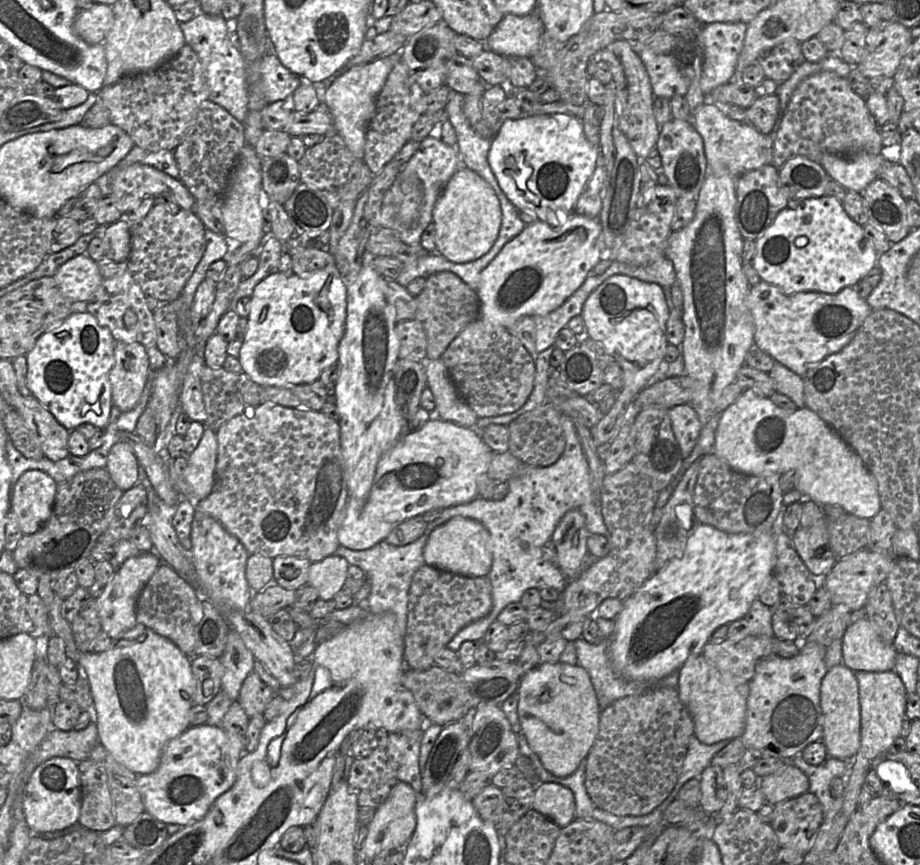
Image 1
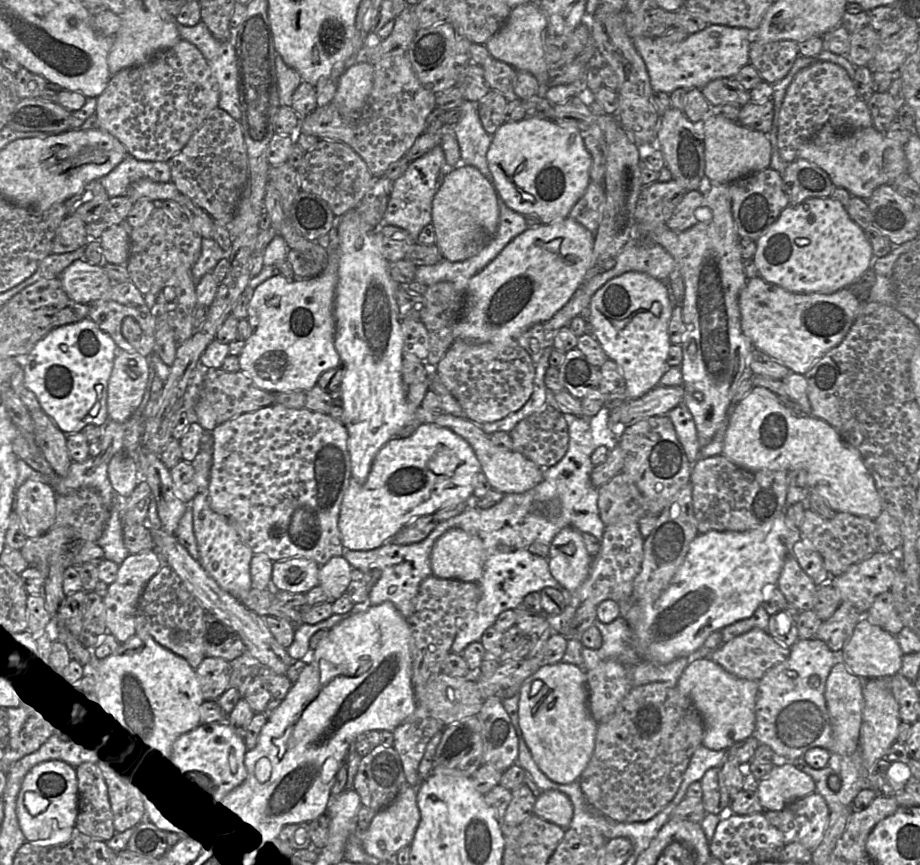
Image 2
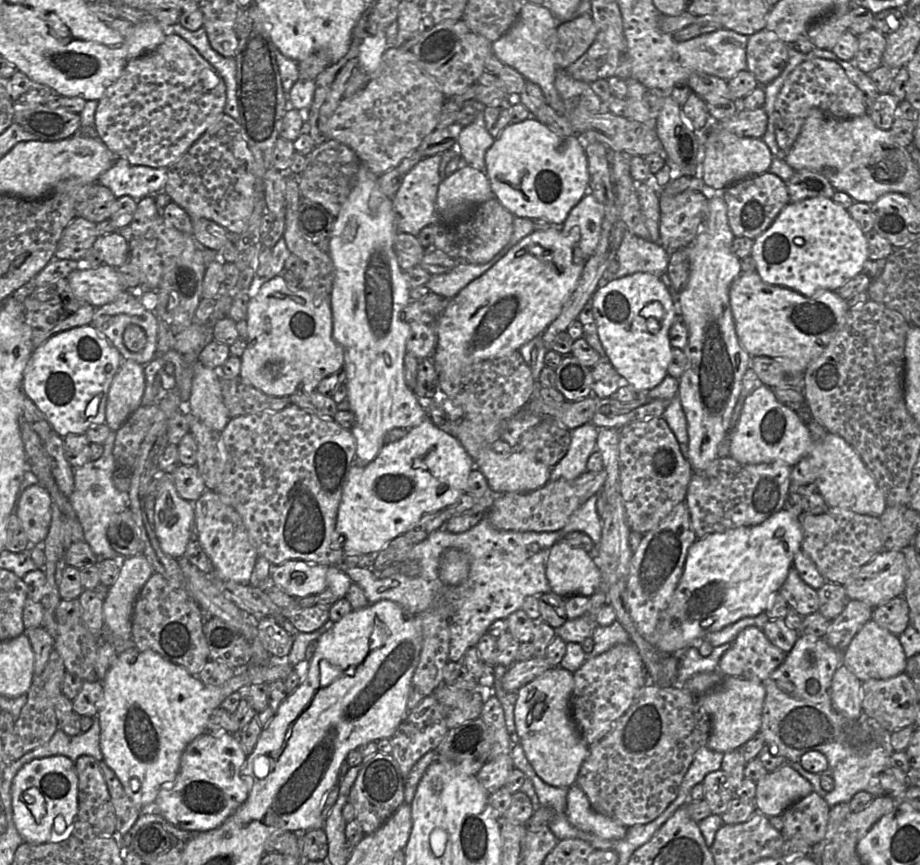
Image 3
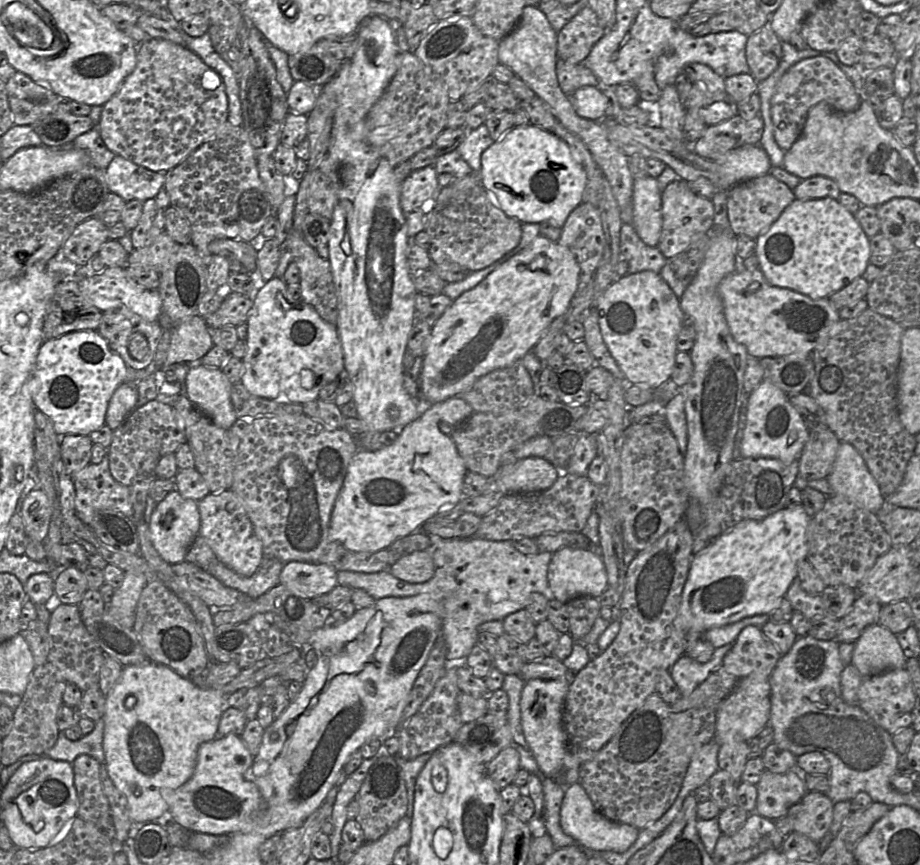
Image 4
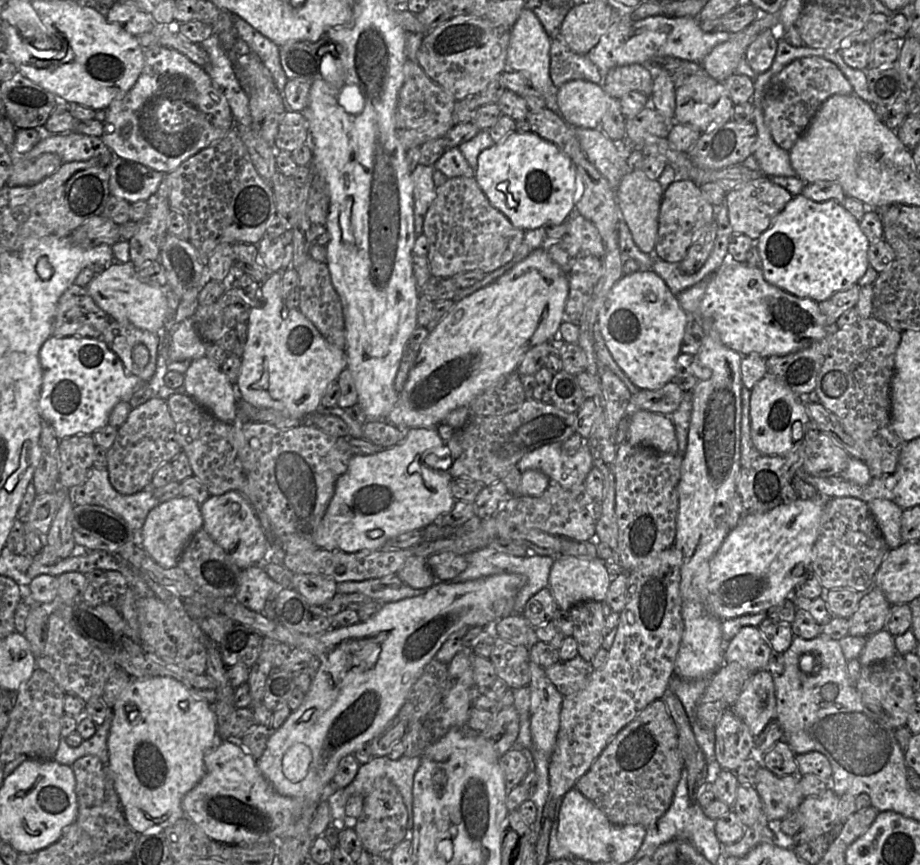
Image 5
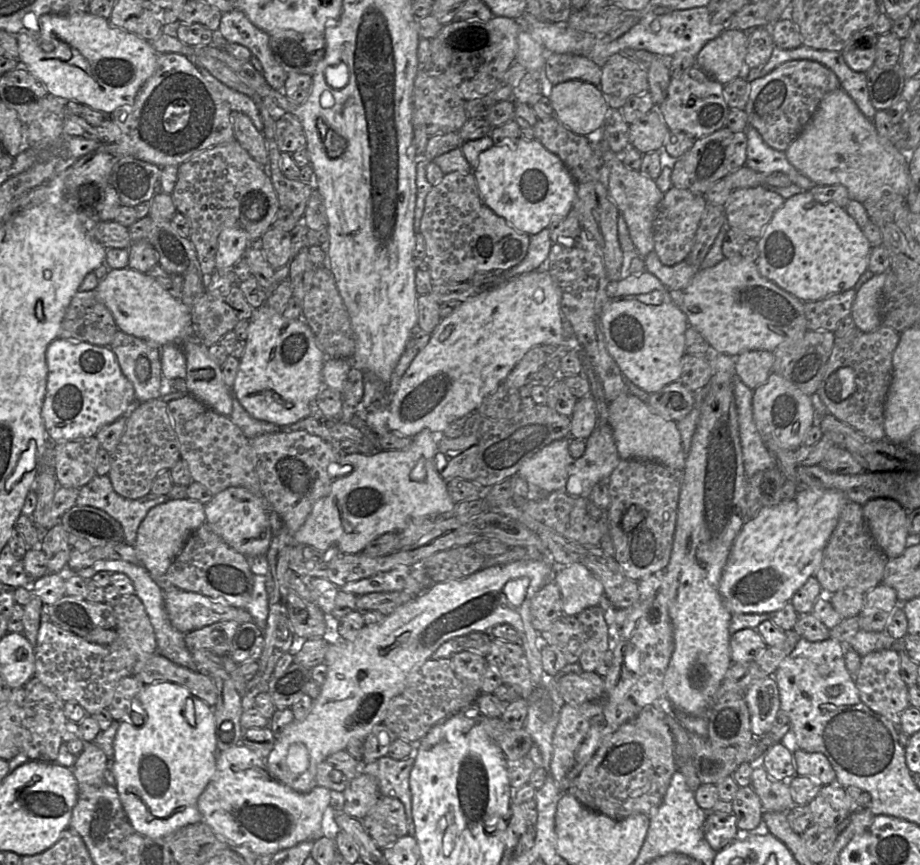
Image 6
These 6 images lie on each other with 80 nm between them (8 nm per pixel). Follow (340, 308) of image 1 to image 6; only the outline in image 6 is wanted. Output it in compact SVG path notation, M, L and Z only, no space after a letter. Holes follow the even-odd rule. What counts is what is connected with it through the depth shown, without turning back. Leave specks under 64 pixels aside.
M266 303L253 309L249 318L248 336L240 359L233 393L243 408L255 419L284 427L313 415L316 398L324 388L322 367L325 355L318 348L314 335L303 319L289 320L273 311Z

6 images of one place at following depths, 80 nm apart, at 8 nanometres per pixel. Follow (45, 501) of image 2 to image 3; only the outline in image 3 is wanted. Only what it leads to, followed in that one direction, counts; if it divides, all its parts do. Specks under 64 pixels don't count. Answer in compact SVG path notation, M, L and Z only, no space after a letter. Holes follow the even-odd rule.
M40 484L27 487L20 496L16 514L30 545L42 544L52 518L52 499Z

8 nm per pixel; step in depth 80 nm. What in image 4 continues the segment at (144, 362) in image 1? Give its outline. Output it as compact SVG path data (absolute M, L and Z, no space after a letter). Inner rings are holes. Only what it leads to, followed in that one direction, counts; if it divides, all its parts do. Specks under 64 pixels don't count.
M137 382L121 384L113 393L107 408L106 424L117 429L127 416L137 407Z

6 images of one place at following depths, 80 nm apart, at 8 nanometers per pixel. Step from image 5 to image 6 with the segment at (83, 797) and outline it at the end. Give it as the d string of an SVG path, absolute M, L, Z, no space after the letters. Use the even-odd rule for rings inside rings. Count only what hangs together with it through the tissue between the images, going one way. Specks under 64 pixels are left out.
M94 742L83 743L84 747L72 768L72 773L78 784L100 786L106 783L104 770L108 758Z

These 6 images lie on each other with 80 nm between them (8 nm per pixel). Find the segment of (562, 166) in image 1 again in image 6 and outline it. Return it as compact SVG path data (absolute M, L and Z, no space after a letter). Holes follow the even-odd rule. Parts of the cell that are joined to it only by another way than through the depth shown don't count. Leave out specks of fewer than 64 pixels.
M511 138L494 144L479 155L478 165L472 172L483 202L517 231L529 236L548 228L554 221L560 221L574 208L577 183L561 159L537 139L525 141L521 138Z

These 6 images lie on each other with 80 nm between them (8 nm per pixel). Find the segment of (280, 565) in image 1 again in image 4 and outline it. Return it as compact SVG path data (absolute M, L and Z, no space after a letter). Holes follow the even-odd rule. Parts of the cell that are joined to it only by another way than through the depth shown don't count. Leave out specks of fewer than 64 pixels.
M289 561L283 564L280 583L296 595L312 600L338 585L337 571L326 564Z

